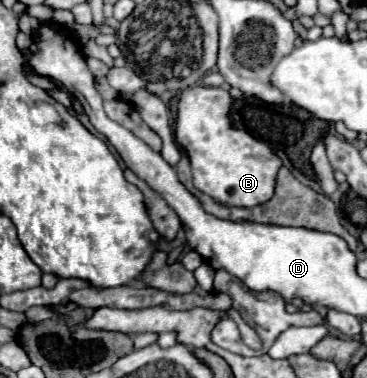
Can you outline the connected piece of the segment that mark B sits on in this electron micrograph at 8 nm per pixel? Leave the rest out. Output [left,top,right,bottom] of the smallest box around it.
[176,84,282,208]

